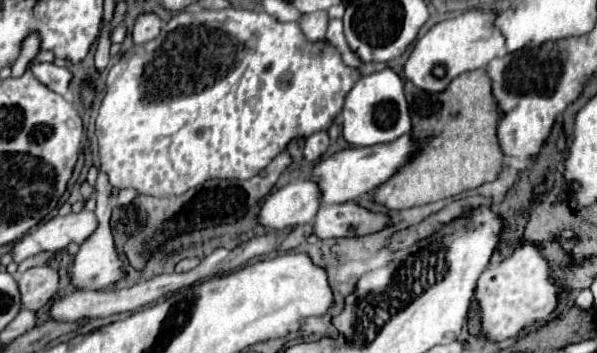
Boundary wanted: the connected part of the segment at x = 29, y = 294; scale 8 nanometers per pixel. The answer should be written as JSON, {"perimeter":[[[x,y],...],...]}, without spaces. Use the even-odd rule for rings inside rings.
{"perimeter":[[[49,266],[29,268],[27,272],[21,274],[17,282],[19,282],[23,308],[37,312],[55,296],[59,286],[59,274]]]}

